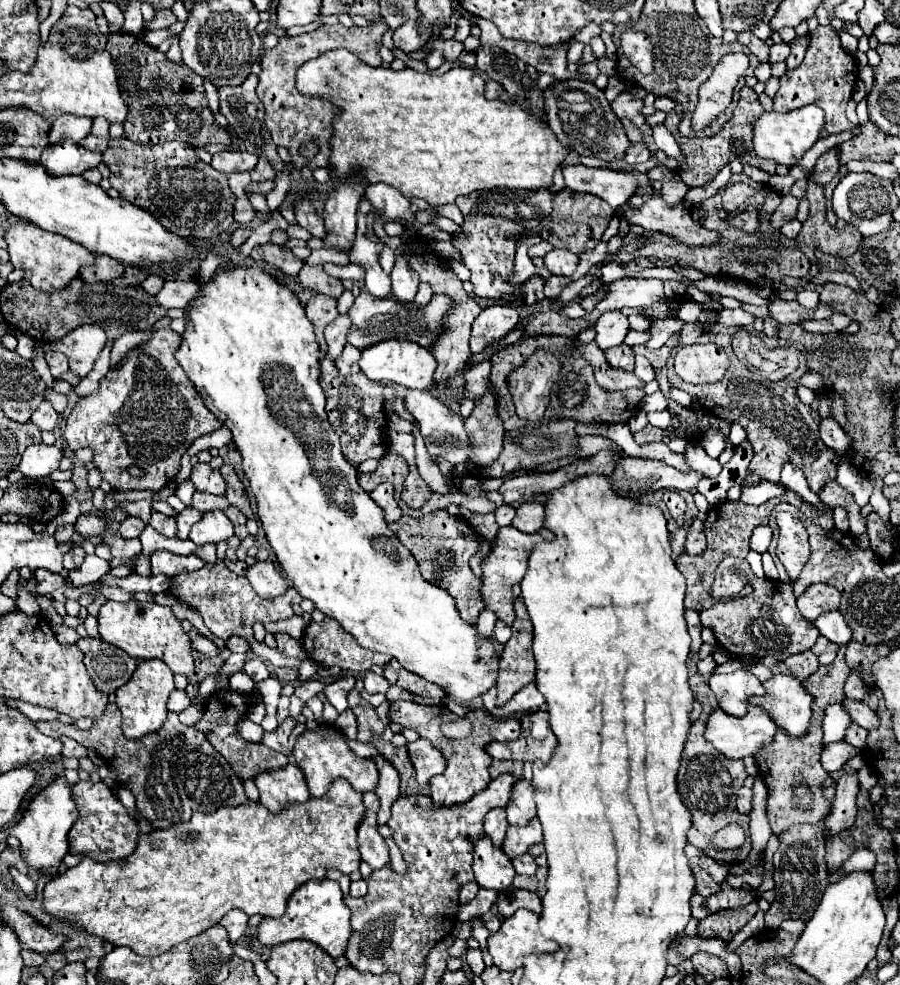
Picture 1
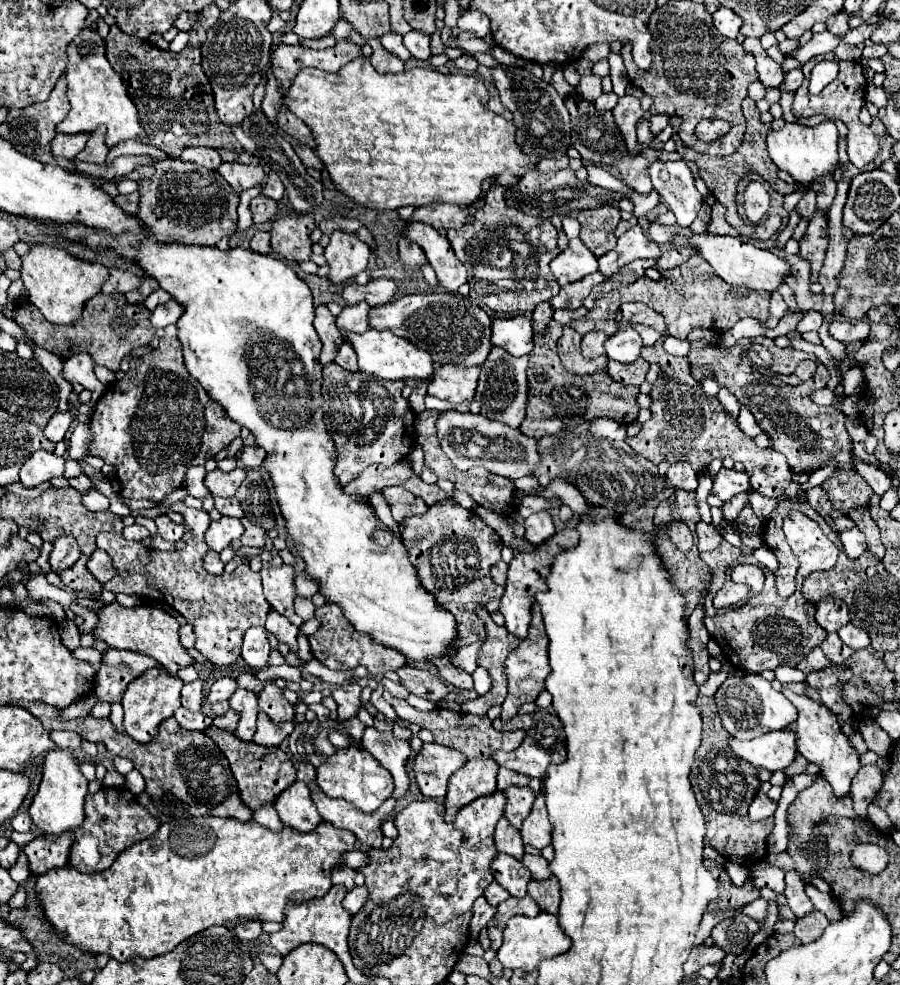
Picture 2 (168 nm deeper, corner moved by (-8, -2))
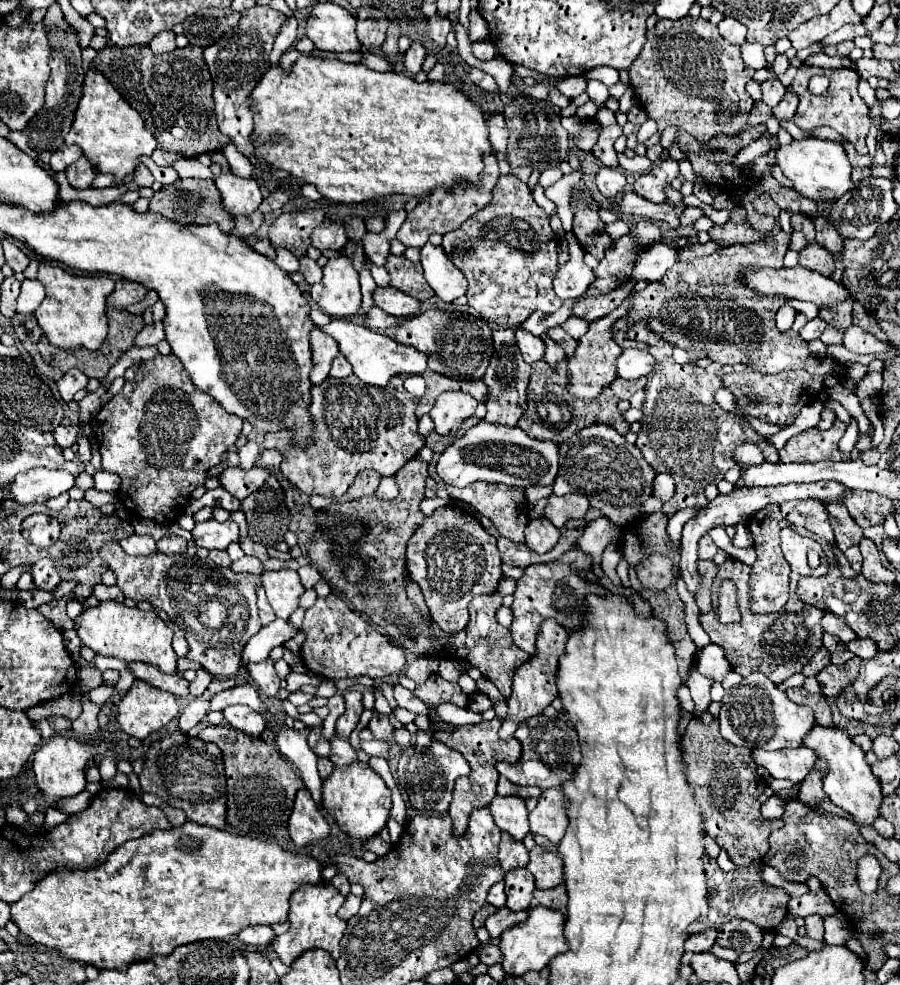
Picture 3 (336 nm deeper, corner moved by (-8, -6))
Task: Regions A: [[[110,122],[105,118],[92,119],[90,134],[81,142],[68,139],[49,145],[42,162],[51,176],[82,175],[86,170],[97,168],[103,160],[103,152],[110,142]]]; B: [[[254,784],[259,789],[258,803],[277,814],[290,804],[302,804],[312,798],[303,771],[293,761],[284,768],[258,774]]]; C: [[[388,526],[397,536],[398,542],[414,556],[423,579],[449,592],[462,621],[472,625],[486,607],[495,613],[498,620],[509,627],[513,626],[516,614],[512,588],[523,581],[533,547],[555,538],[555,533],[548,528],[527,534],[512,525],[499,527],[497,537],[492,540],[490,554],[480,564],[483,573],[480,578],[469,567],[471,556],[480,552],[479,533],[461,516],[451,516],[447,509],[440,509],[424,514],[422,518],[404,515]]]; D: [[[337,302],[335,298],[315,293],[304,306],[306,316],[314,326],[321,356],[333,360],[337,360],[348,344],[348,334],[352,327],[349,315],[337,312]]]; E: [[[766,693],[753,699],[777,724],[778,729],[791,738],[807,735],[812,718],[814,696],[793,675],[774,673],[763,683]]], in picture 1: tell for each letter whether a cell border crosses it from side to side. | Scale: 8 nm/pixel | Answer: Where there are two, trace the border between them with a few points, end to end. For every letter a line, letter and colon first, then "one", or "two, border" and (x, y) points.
A: two, border (77, 143), (86, 149), (102, 152)
B: one
C: two, border (482, 577), (480, 593), (486, 606)
D: two, border (339, 315), (323, 330), (326, 355)
E: one

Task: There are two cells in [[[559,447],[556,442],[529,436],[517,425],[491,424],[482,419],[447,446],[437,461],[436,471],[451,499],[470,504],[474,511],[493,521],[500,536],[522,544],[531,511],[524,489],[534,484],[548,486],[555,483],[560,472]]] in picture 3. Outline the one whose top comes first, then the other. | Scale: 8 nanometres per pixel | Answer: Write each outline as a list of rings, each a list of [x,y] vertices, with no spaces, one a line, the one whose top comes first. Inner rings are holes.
[[[482,419],[447,446],[437,461],[436,471],[443,486],[466,488],[477,481],[506,484],[526,489],[534,484],[555,483],[560,472],[560,444],[542,441],[528,435],[519,426],[491,424]]]
[[[477,481],[466,486],[466,488],[455,488],[444,486],[452,499],[461,500],[473,506],[474,511],[493,521],[500,536],[509,539],[516,544],[525,542],[524,530],[529,525],[531,505],[527,503],[524,496],[524,489],[507,486],[506,484]]]

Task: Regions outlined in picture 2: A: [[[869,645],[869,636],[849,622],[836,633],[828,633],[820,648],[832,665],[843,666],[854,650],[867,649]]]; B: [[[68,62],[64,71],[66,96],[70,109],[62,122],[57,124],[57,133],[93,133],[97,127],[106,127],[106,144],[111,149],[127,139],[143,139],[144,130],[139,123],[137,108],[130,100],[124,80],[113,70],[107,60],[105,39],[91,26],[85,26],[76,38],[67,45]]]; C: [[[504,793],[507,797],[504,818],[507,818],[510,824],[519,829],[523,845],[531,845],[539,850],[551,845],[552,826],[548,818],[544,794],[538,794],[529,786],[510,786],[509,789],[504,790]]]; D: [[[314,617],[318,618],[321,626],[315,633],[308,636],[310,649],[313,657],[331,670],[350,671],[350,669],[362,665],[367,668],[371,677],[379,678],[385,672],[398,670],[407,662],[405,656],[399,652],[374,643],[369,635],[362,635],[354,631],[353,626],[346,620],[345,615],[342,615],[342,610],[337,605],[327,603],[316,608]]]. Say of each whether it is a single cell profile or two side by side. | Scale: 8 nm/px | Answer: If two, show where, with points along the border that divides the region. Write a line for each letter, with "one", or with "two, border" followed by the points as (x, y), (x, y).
A: two, border (836, 633), (844, 643), (853, 650)
B: one
C: two, border (538, 794), (530, 811), (519, 825), (519, 829)
D: one

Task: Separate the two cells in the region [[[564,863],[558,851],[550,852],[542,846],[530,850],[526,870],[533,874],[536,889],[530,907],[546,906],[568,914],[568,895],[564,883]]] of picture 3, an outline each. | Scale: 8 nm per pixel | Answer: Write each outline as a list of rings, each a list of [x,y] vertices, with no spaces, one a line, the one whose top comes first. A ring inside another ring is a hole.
[[[539,845],[530,850],[526,870],[533,874],[536,889],[552,889],[564,883],[563,868],[558,851],[550,852]]]
[[[565,883],[552,889],[535,889],[530,907],[546,906],[568,914],[567,911],[568,895]]]

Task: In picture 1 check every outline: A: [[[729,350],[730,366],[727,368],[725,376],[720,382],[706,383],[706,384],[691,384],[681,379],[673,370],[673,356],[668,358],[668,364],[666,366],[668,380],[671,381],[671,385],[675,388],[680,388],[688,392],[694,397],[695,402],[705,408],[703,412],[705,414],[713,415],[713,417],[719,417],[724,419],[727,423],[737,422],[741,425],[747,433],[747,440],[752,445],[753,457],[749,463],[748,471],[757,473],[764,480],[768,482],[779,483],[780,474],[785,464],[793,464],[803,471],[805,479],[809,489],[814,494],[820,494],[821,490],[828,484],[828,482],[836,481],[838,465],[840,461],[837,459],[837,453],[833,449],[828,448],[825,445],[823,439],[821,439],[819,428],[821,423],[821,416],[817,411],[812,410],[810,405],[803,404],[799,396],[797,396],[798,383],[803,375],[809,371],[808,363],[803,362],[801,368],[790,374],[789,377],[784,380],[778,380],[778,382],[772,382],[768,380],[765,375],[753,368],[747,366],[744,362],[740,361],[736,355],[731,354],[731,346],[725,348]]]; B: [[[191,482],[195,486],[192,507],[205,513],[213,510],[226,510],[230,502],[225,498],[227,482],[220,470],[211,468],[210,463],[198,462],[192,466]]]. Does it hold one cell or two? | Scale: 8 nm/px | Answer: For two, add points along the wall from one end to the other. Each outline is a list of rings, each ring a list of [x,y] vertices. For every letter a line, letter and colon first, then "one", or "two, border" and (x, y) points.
A: one
B: two, border (196, 491), (210, 493), (223, 495)

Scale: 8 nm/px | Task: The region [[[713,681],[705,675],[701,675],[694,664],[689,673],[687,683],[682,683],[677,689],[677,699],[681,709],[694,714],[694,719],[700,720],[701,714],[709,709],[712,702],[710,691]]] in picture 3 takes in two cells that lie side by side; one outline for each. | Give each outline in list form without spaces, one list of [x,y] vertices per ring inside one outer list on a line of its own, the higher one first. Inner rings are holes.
[[[696,664],[691,667],[686,686],[688,686],[691,691],[690,696],[693,702],[695,702],[695,709],[697,709],[697,713],[694,714],[694,719],[700,720],[701,714],[709,709],[709,705],[712,702],[709,693],[711,691],[711,685],[713,684],[713,681],[710,680],[709,677],[705,677],[705,675],[699,673]]]
[[[682,683],[677,690],[677,699],[679,700],[679,706],[681,709],[692,714],[697,713],[697,709],[695,709],[695,702],[693,702],[693,699],[690,696],[691,691],[689,690],[689,687],[686,686],[686,683]]]

